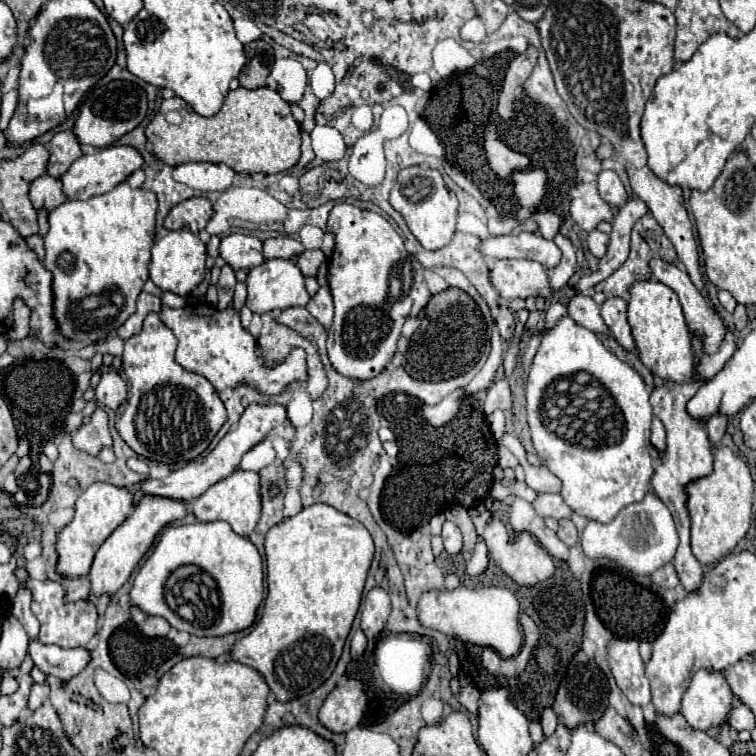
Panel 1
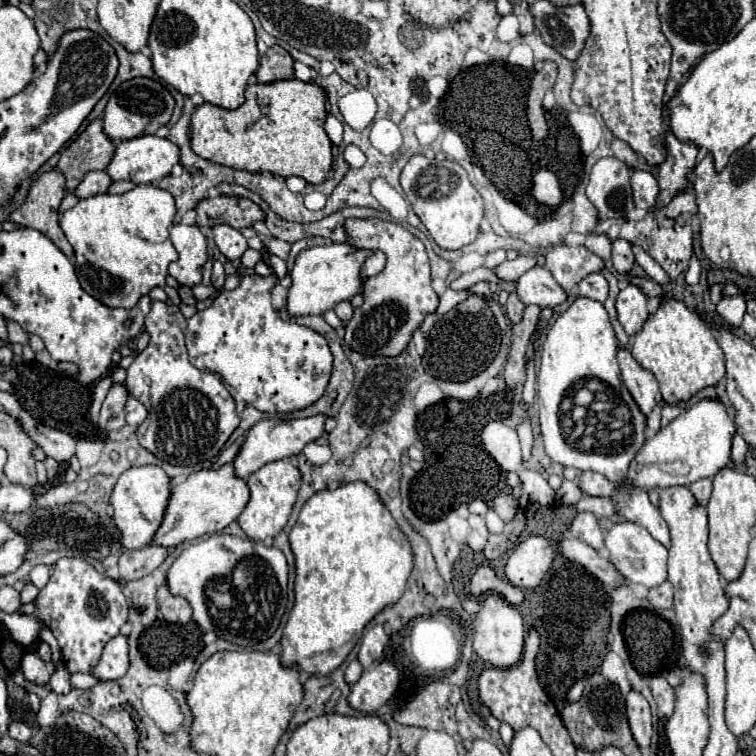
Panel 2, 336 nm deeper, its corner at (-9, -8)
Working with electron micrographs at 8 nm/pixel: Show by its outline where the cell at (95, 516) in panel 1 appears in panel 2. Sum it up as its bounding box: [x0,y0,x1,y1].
[111,465,171,549]

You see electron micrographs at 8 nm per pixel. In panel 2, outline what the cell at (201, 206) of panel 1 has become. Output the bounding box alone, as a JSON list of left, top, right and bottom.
[195,195,265,229]

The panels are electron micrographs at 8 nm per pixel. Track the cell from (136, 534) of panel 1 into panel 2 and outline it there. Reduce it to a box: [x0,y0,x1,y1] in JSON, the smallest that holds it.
[153,463,249,547]

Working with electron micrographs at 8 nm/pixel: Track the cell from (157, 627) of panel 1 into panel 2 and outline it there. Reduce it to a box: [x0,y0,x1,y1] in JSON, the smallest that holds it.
[157,585,191,623]

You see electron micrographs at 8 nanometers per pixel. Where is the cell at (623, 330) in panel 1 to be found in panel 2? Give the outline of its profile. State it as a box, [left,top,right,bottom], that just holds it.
[617,285,649,337]

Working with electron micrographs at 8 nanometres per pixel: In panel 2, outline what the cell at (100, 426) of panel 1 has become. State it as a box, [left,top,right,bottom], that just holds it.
[99,383,129,431]

